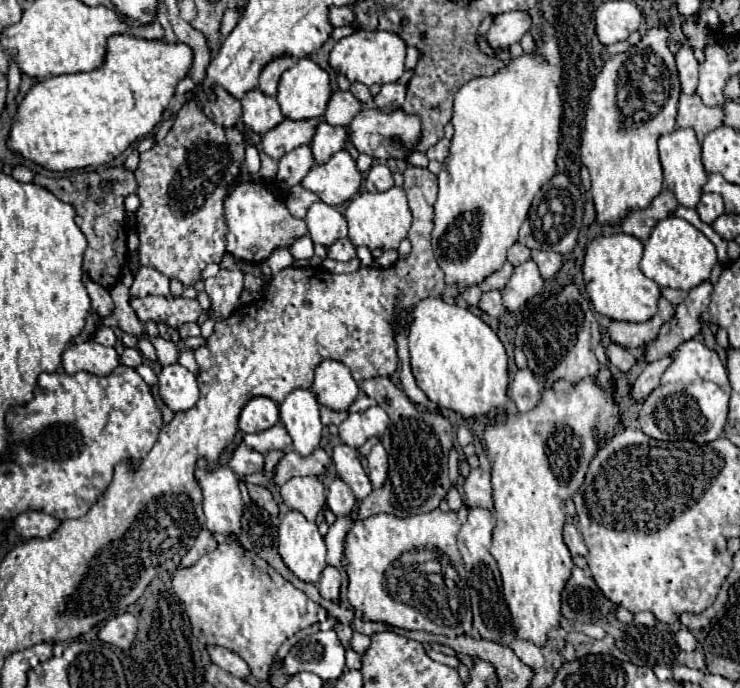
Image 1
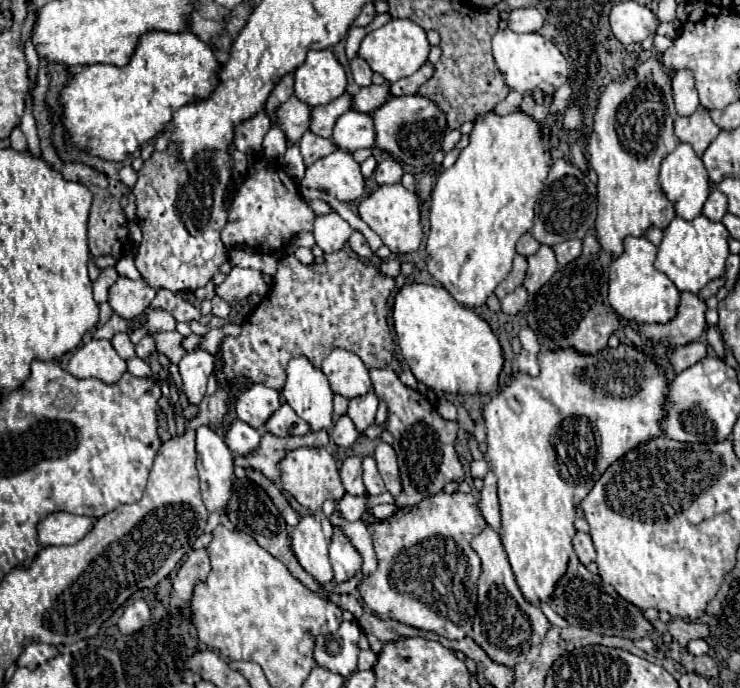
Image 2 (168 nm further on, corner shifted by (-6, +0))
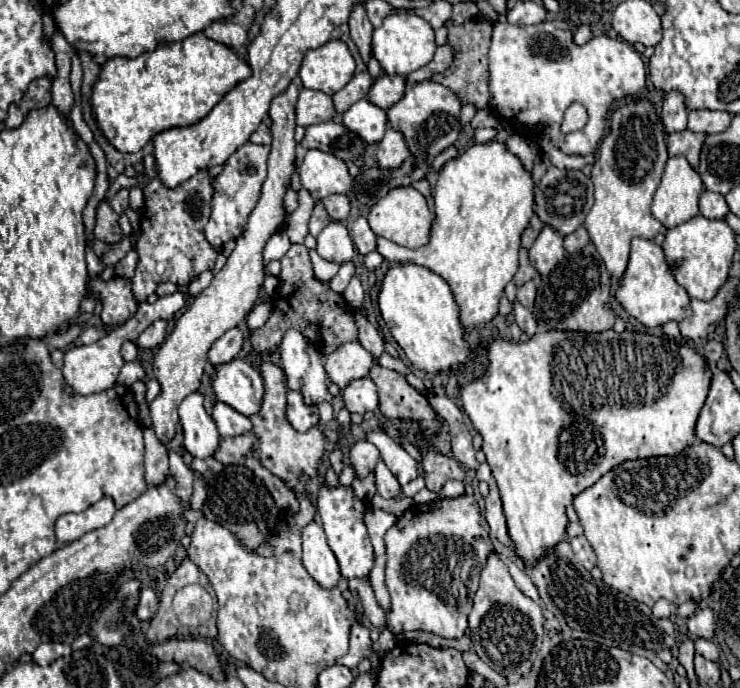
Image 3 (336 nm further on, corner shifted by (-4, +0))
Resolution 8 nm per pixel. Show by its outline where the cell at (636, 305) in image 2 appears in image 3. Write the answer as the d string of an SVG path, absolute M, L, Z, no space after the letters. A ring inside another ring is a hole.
M632 238L630 260L616 290L616 302L626 310L628 316L636 318L648 328L662 326L670 320L680 322L690 316L690 296L682 286L678 286L678 282L668 272L662 248L652 240L644 238Z

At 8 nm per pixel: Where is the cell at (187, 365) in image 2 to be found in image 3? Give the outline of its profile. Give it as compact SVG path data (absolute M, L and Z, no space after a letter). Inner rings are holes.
M232 328L228 330L222 338L218 338L214 342L214 346L208 350L206 358L210 366L218 366L218 364L226 364L230 360L234 360L234 356L238 354L238 350L244 344L244 334L240 332L240 328Z

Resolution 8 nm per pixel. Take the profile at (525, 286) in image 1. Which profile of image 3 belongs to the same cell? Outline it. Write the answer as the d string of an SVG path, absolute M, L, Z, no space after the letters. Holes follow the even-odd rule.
M544 226L540 236L528 250L530 262L540 276L550 274L550 270L554 270L554 266L564 258L562 240L564 238L556 230L550 230L550 226Z

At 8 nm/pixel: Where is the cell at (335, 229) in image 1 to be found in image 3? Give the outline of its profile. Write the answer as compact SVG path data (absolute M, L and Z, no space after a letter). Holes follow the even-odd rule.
M330 222L316 238L316 250L324 260L344 264L354 256L354 244L348 236L348 230L342 222Z

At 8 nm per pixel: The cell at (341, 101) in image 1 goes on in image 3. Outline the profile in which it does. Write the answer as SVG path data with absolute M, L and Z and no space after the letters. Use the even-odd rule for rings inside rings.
M380 76L376 78L376 82L372 84L372 88L368 90L368 100L382 108L382 110L388 110L394 102L398 102L402 98L406 90L406 82L402 76Z

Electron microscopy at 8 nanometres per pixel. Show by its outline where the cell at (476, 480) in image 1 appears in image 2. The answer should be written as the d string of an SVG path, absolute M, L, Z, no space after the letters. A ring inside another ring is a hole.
M492 472L484 478L484 488L480 490L480 510L488 526L500 530L500 508L498 508L498 494L496 494L496 476Z

